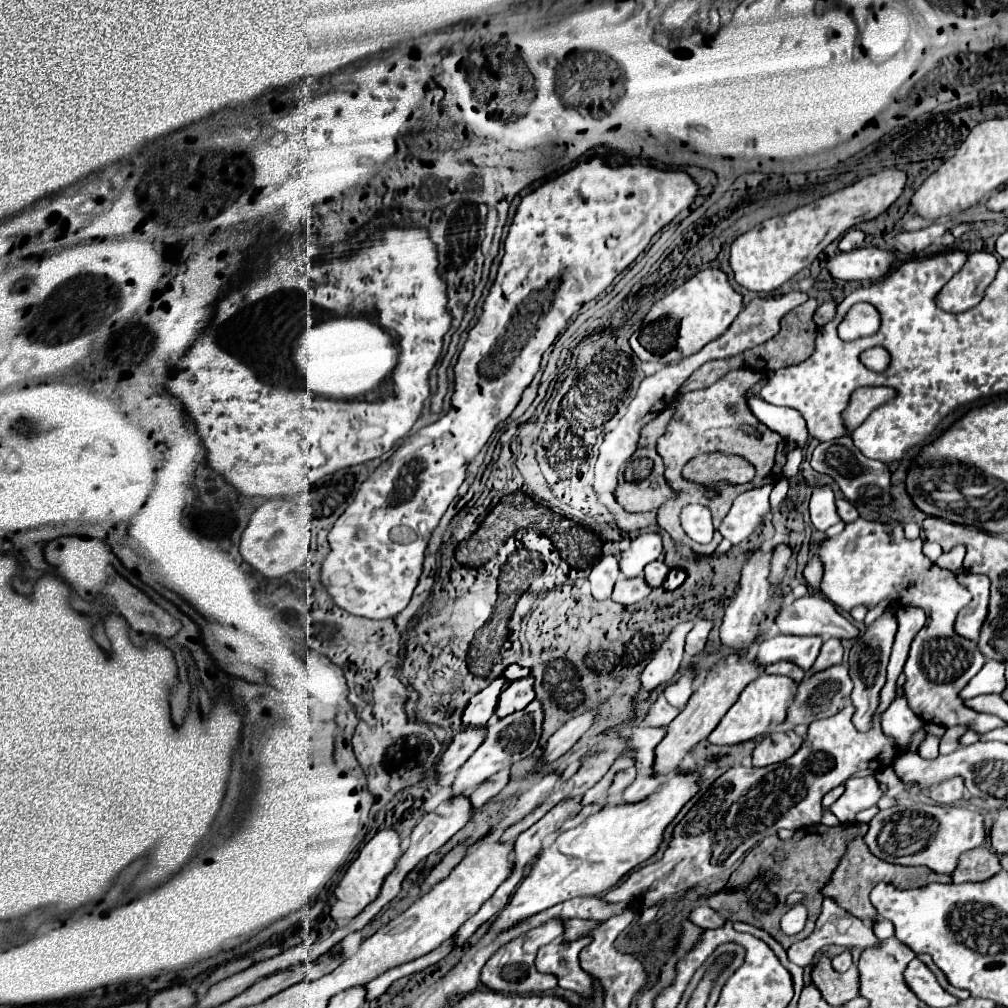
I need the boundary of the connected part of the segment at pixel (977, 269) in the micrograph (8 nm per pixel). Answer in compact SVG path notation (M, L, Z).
M973 253L967 257L967 263L957 271L951 281L939 291L937 307L949 313L963 313L975 307L989 283L995 279L999 261L991 253Z

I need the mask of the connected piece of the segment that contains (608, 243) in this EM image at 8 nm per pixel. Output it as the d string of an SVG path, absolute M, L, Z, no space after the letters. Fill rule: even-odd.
M597 159L579 163L575 169L549 179L521 199L503 243L505 255L489 295L485 297L483 313L469 331L457 363L453 365L455 389L451 395L451 409L439 421L405 439L405 443L375 469L329 533L331 553L323 563L321 581L341 609L369 619L387 619L407 607L423 571L427 541L449 503L455 499L465 479L467 465L489 441L495 427L513 413L523 389L539 371L541 355L583 303L599 297L613 279L637 259L657 231L683 209L689 209L697 191L697 183L683 171L659 171L645 165L609 167L603 159ZM391 531L407 531L407 543L395 541Z

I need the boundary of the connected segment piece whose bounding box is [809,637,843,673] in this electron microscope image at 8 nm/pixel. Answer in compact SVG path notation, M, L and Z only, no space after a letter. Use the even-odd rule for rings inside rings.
M829 637L829 639L823 643L821 653L819 653L817 661L813 663L813 667L809 669L809 673L813 673L813 671L825 671L825 667L833 667L833 665L841 663L841 659L843 659L841 641Z

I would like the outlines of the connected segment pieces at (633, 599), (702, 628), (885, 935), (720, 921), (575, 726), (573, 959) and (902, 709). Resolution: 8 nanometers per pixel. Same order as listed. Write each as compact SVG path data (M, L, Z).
M635 577L635 579L619 579L615 583L615 589L613 589L613 601L617 603L637 603L641 599L645 599L647 595L651 593L651 587L645 583L643 577Z
M695 621L693 629L691 629L689 635L687 635L687 645L685 645L685 653L687 653L687 655L693 657L693 655L703 653L705 641L707 641L707 635L709 635L711 627L713 627L711 621Z
M879 919L879 923L873 927L875 929L875 935L879 939L889 939L889 937L895 937L895 931L893 931L893 925L885 919Z
M699 907L691 913L691 921L703 929L717 929L725 925L725 919L721 915L717 915L717 911L713 911L711 907Z
M587 711L571 721L567 721L559 731L555 731L547 741L545 761L555 761L563 753L567 753L583 737L583 733L587 733L591 729L595 715L597 715L597 711Z
M583 937L573 943L549 943L539 949L535 965L539 973L553 973L559 979L559 987L577 991L581 997L589 999L595 993L595 981L589 973L579 967L577 955L593 939Z
M897 695L893 703L881 713L881 729L885 735L895 739L897 747L907 747L913 741L913 735L925 729L925 723L913 715L907 699L903 695Z

